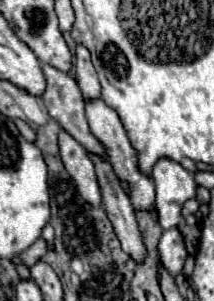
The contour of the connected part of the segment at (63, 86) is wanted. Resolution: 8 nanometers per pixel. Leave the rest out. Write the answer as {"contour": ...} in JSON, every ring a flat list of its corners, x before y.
{"contour":[[43,64,43,72,47,78,47,90,43,94,43,102,49,110,49,116,57,120,61,128,67,130,77,142,81,142,91,154,107,160,107,148,91,134,87,126,83,110,85,102,77,86,77,80,47,64]]}

